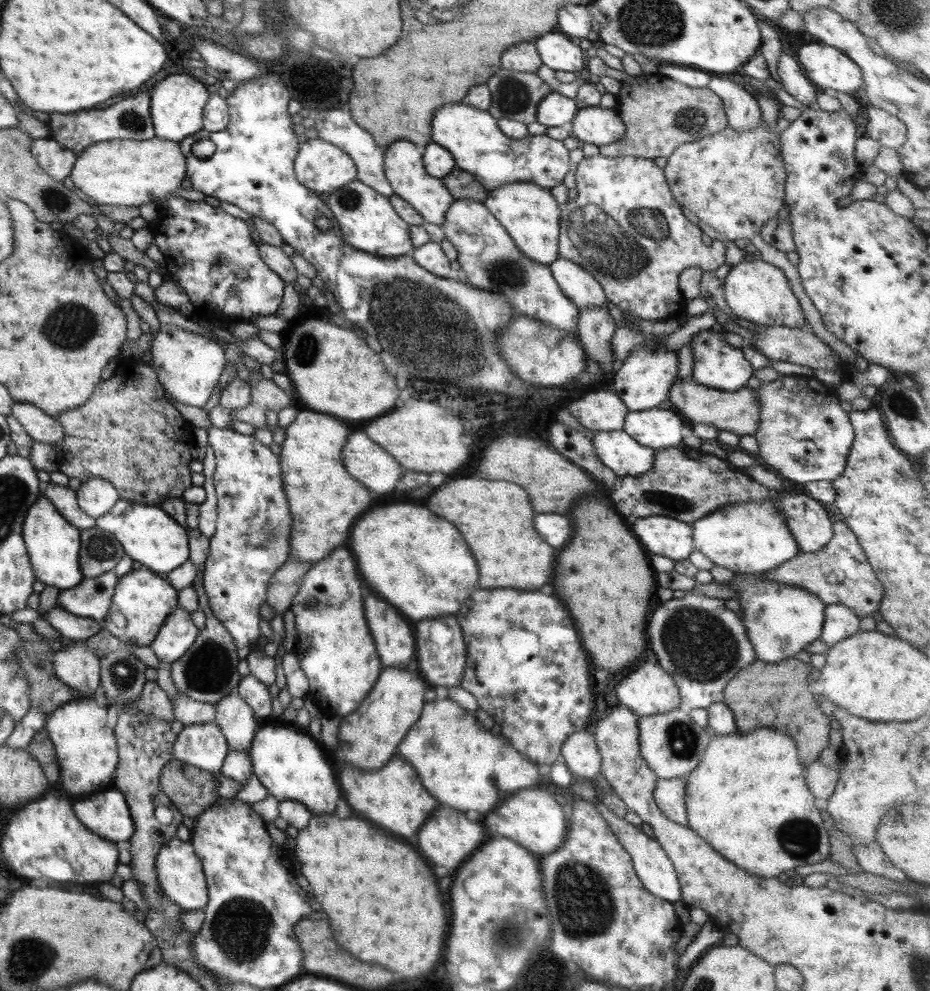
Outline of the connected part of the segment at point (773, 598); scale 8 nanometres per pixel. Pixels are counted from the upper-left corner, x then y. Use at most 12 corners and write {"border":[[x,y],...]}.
{"border":[[734,573],[756,660],[782,662],[820,637],[825,605],[761,573]]}

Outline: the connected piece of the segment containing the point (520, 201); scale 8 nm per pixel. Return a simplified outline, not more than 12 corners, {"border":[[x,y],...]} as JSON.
{"border":[[513,182],[482,202],[525,256],[558,255],[560,205]]}

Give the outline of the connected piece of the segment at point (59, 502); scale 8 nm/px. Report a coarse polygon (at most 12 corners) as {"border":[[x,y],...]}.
{"border":[[47,482],[41,494],[63,520],[81,531],[95,526],[70,487]]}

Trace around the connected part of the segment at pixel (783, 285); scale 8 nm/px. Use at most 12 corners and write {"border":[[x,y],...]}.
{"border":[[760,258],[722,282],[734,317],[807,328],[783,272]]}

